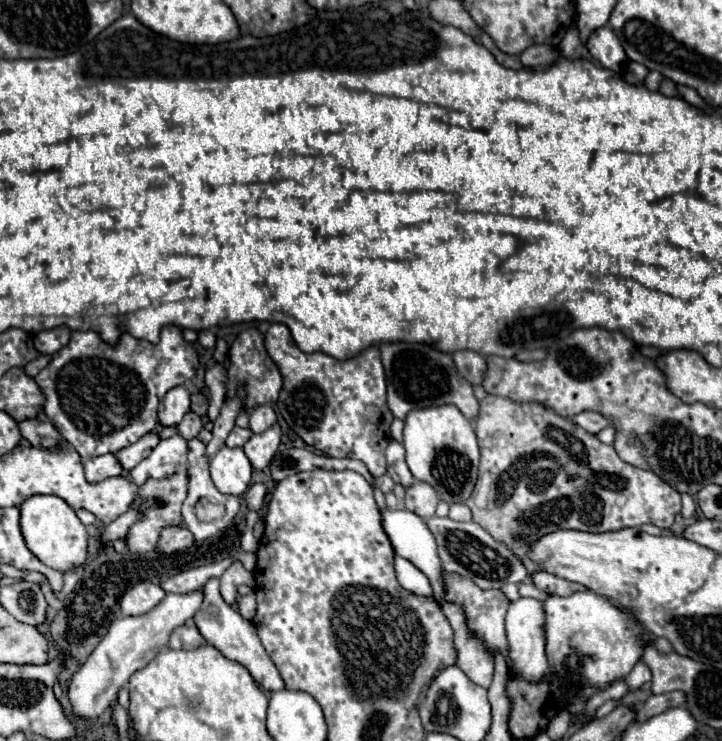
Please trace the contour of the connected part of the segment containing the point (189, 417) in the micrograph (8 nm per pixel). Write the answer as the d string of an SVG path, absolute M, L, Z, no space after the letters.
M188 412L188 414L184 416L184 420L178 424L178 432L182 434L184 440L196 438L200 430L202 430L202 420L200 420L194 412Z

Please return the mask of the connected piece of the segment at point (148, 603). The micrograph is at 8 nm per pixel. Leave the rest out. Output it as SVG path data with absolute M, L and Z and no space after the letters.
M138 582L128 592L124 592L124 596L120 598L122 614L124 616L140 616L140 614L146 614L156 604L160 604L160 600L164 600L164 596L166 596L166 592L160 588L160 584L154 584L154 582Z

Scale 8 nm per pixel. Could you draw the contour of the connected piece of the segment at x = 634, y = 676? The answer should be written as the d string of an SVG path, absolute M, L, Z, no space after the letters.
M638 662L638 664L634 666L634 670L628 674L626 684L628 684L630 690L638 690L642 684L646 684L646 682L650 682L650 680L652 680L652 672L648 670L648 666L644 666L642 662Z

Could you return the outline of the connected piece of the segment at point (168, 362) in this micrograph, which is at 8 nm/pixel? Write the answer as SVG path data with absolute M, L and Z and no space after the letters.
M164 326L158 344L132 338L124 334L116 348L104 344L96 332L72 332L70 342L52 356L50 364L34 378L46 394L44 412L50 422L58 428L68 444L72 444L82 458L102 456L118 452L140 440L144 434L156 428L156 408L164 394L180 384L188 384L198 370L198 352L190 342L184 340L178 326Z

